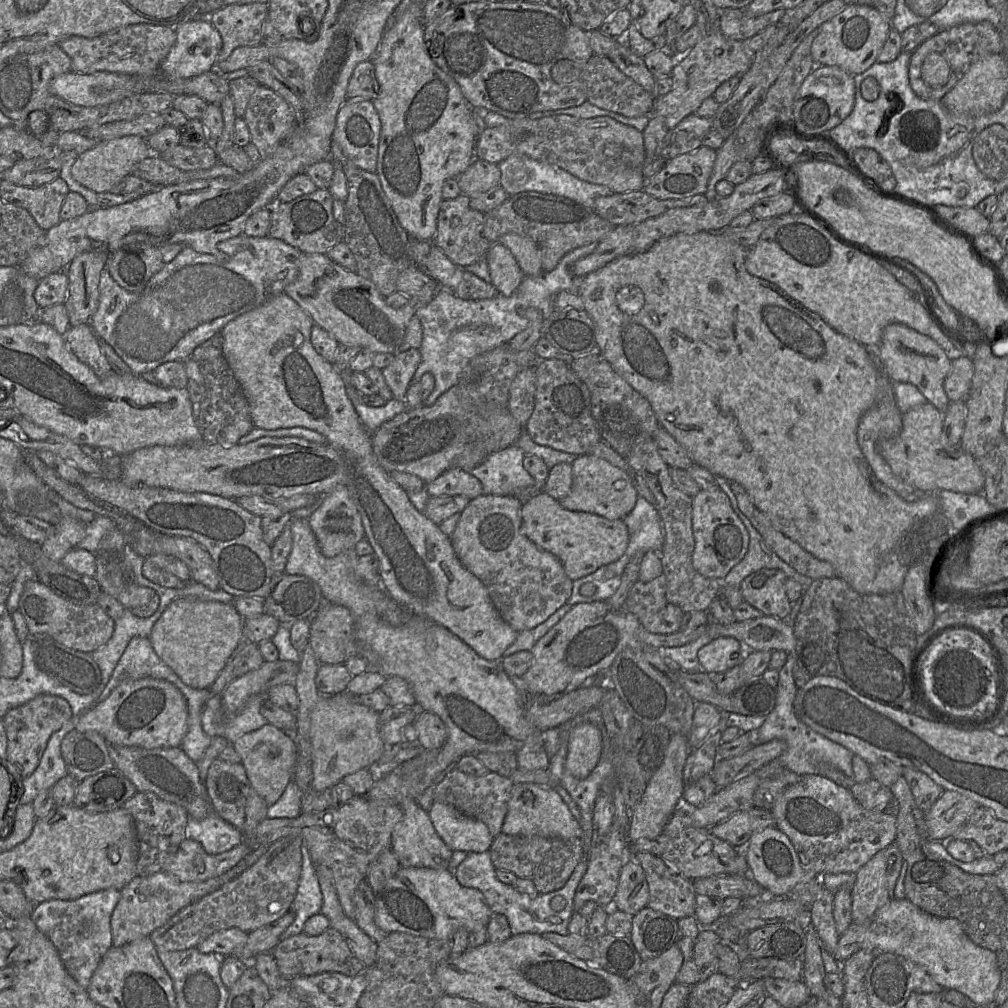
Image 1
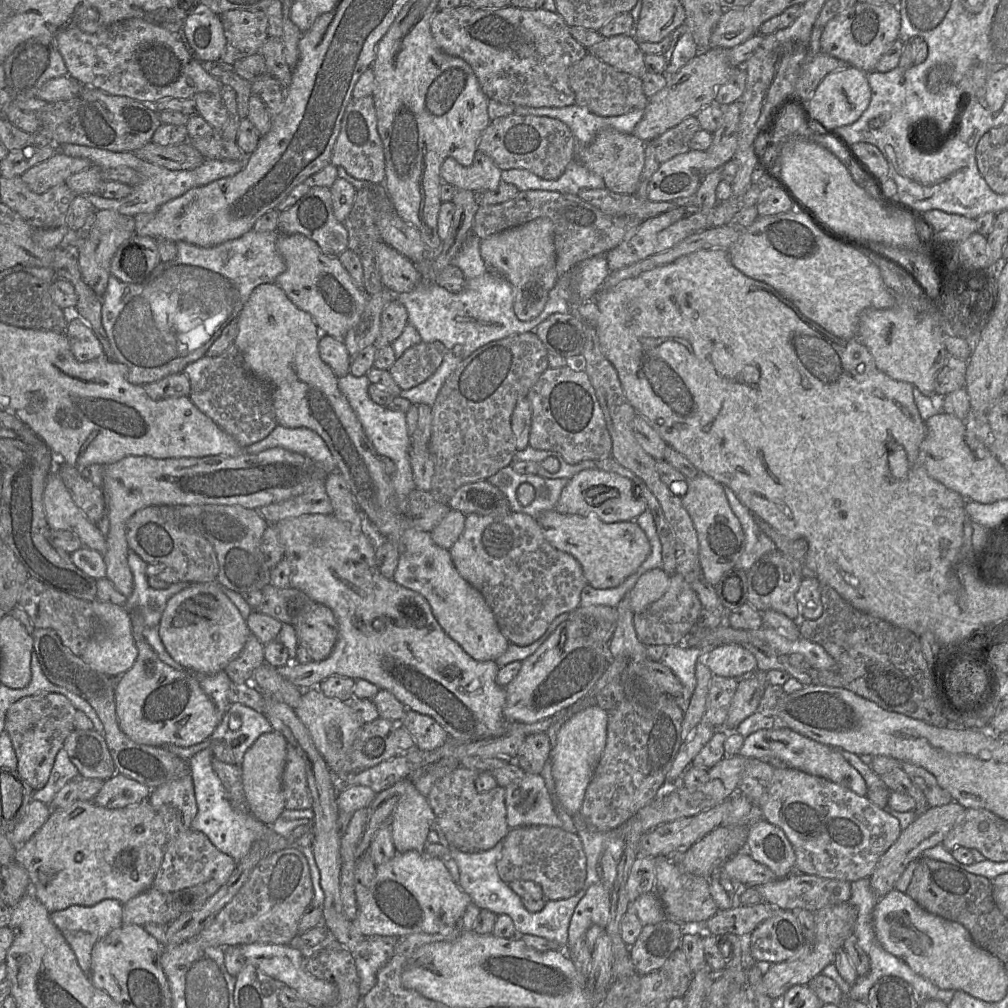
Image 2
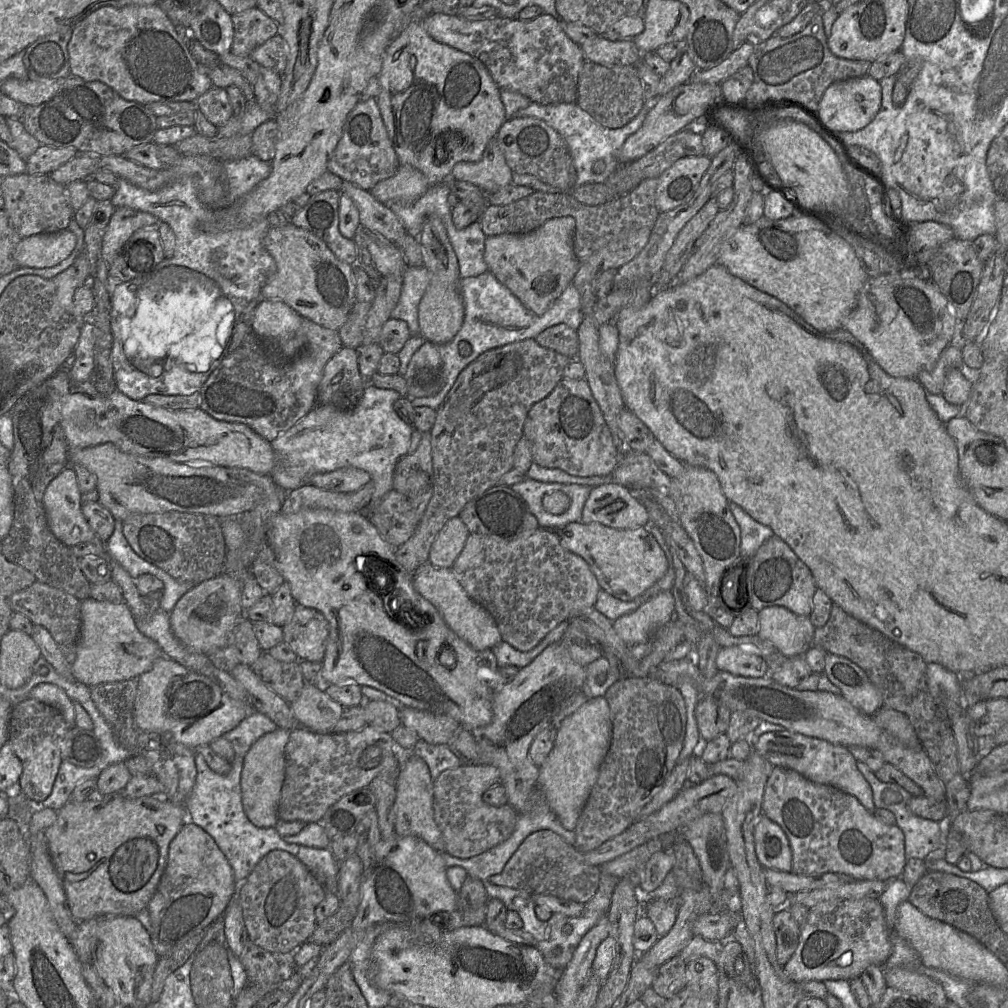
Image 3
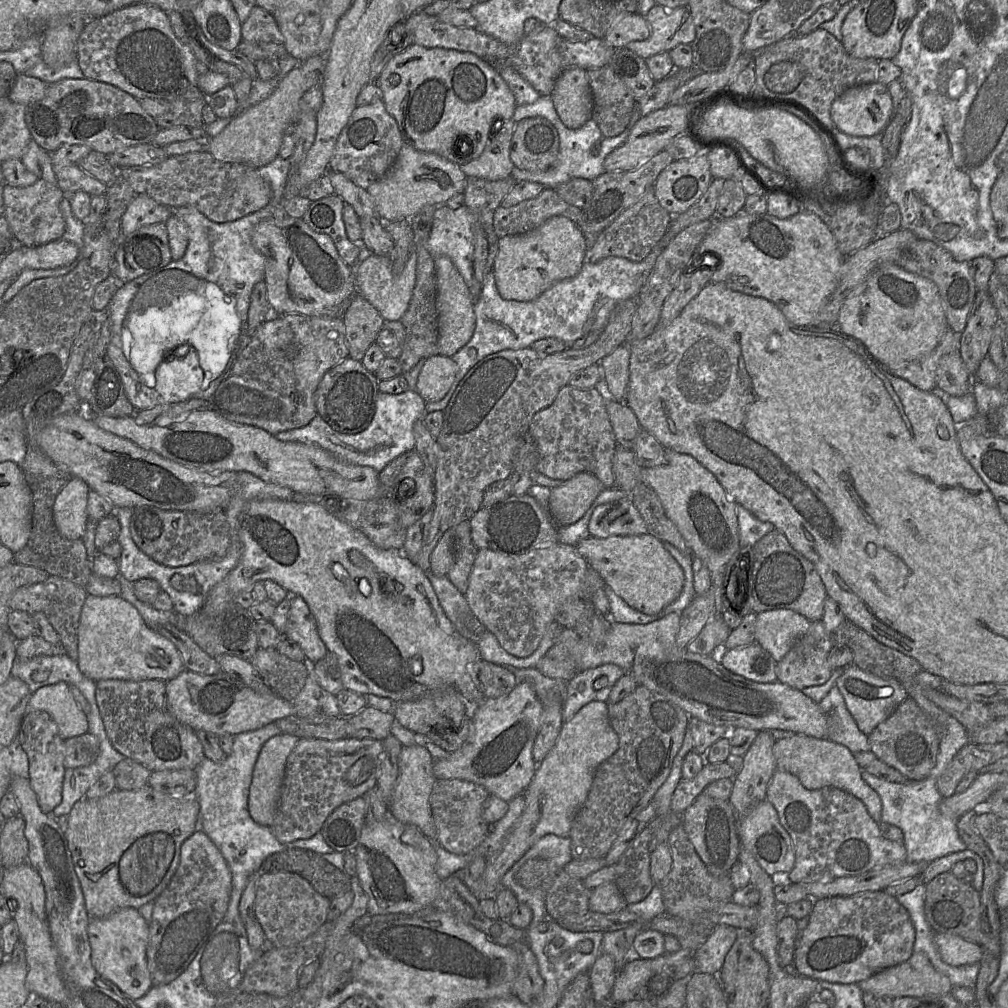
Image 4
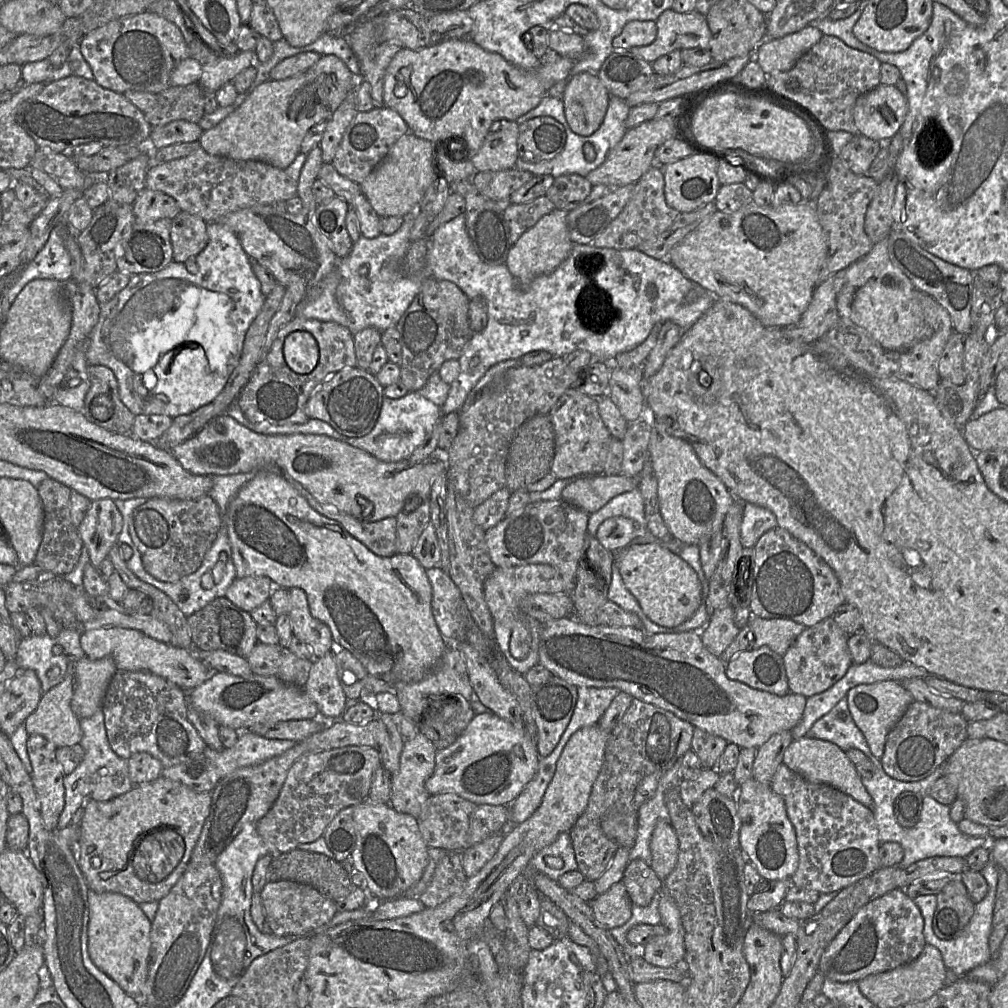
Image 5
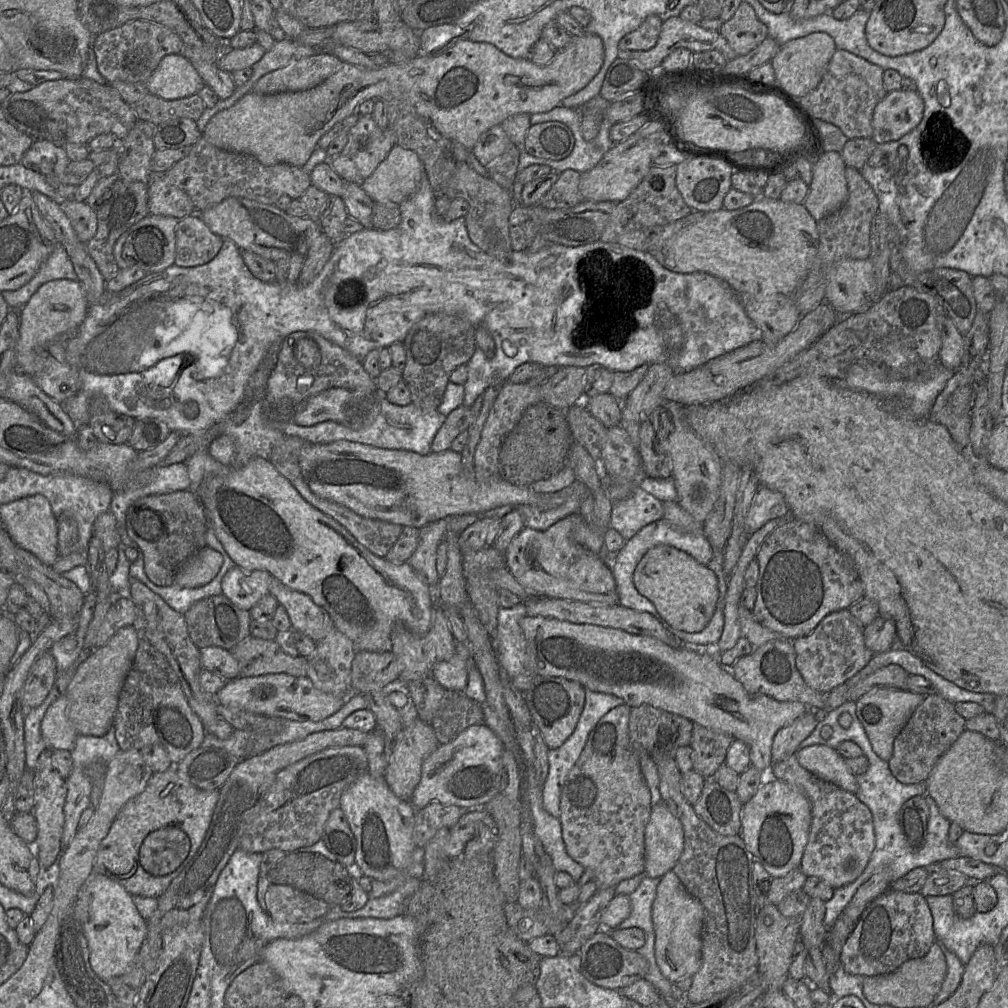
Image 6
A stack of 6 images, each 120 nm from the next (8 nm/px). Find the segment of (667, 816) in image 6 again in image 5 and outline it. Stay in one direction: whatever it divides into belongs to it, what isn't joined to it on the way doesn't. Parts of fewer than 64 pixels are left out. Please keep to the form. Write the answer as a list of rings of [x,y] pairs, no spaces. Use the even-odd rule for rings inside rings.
[[[659,820],[650,839],[651,868],[663,881],[675,868],[679,841],[670,821]]]

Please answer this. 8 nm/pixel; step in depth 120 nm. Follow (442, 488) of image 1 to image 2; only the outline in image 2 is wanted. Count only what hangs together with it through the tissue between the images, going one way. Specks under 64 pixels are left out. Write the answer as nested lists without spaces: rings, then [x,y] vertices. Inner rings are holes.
[[[477,481],[461,486],[449,499],[448,504],[452,510],[460,511],[465,516],[472,513],[478,515],[502,515],[511,511],[505,495],[487,481]]]

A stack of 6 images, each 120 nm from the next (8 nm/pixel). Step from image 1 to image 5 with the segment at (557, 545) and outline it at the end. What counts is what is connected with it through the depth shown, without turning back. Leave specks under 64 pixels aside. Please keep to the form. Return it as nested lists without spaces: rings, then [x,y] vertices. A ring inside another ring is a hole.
[[[631,543],[615,553],[614,562],[643,613],[660,626],[676,627],[684,623],[703,602],[702,586],[695,570],[660,543]]]

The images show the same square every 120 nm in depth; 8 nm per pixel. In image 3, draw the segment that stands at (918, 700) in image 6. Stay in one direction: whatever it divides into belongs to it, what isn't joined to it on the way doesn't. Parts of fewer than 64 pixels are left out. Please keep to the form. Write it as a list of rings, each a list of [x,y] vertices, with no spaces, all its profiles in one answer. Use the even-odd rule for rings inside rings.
[[[826,652],[823,673],[841,690],[842,696],[863,714],[873,716],[883,707],[881,693],[864,670],[849,659]]]

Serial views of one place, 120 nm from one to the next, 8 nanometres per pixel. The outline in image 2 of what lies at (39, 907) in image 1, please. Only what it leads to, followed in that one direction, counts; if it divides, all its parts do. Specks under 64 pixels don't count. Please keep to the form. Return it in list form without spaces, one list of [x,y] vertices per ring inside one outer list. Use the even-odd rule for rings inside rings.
[[[105,899],[93,906],[72,905],[50,913],[50,918],[72,949],[81,970],[89,974],[91,952],[95,943],[122,925],[122,904],[115,899]]]

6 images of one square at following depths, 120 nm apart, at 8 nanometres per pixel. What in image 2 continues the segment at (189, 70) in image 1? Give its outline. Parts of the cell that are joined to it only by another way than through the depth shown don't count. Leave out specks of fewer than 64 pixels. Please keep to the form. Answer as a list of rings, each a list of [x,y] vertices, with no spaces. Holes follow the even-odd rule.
[[[204,10],[188,15],[182,26],[190,51],[200,62],[218,61],[226,45],[220,16]]]

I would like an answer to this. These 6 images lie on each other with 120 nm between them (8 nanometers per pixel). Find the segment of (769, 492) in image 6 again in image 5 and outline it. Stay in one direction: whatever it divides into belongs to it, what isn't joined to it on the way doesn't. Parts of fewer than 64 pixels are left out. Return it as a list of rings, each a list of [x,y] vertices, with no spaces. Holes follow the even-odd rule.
[[[743,503],[740,539],[743,547],[753,547],[765,532],[777,526],[777,519],[769,509]]]

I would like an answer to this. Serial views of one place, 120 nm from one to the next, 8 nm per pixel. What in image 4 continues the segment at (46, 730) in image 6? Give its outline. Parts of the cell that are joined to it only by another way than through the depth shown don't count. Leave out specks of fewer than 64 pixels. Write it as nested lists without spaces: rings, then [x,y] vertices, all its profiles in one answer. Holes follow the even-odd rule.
[[[64,681],[34,691],[29,701],[29,710],[50,714],[63,740],[85,734],[89,730],[86,714],[75,701],[69,684]]]

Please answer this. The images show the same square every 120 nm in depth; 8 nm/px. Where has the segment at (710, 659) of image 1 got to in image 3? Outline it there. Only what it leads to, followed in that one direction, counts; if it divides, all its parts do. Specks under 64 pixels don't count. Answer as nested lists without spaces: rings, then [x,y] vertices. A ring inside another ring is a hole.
[[[740,646],[723,647],[717,654],[716,667],[736,676],[760,678],[768,676],[764,659]]]

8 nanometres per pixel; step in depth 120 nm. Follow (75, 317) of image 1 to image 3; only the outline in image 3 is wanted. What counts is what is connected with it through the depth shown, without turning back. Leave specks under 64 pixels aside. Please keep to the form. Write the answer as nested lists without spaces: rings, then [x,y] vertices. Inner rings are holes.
[[[129,207],[116,208],[103,236],[102,258],[111,265],[120,249],[136,231],[149,227],[158,228],[159,223],[157,217],[147,212]]]

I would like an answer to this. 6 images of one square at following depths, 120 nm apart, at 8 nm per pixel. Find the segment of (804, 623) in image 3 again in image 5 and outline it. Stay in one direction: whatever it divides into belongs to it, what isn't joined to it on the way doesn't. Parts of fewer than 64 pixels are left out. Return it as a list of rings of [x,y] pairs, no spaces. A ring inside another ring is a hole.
[[[751,614],[747,625],[754,634],[755,647],[768,646],[783,656],[797,636],[806,628],[804,625],[783,618],[764,619]]]

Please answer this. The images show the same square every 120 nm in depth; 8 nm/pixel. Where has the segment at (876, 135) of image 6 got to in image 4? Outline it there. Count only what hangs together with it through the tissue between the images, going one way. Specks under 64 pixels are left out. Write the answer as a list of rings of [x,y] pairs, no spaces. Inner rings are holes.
[[[879,82],[851,87],[831,105],[831,117],[838,130],[852,136],[874,136],[882,133],[893,114],[893,101],[888,87]]]

